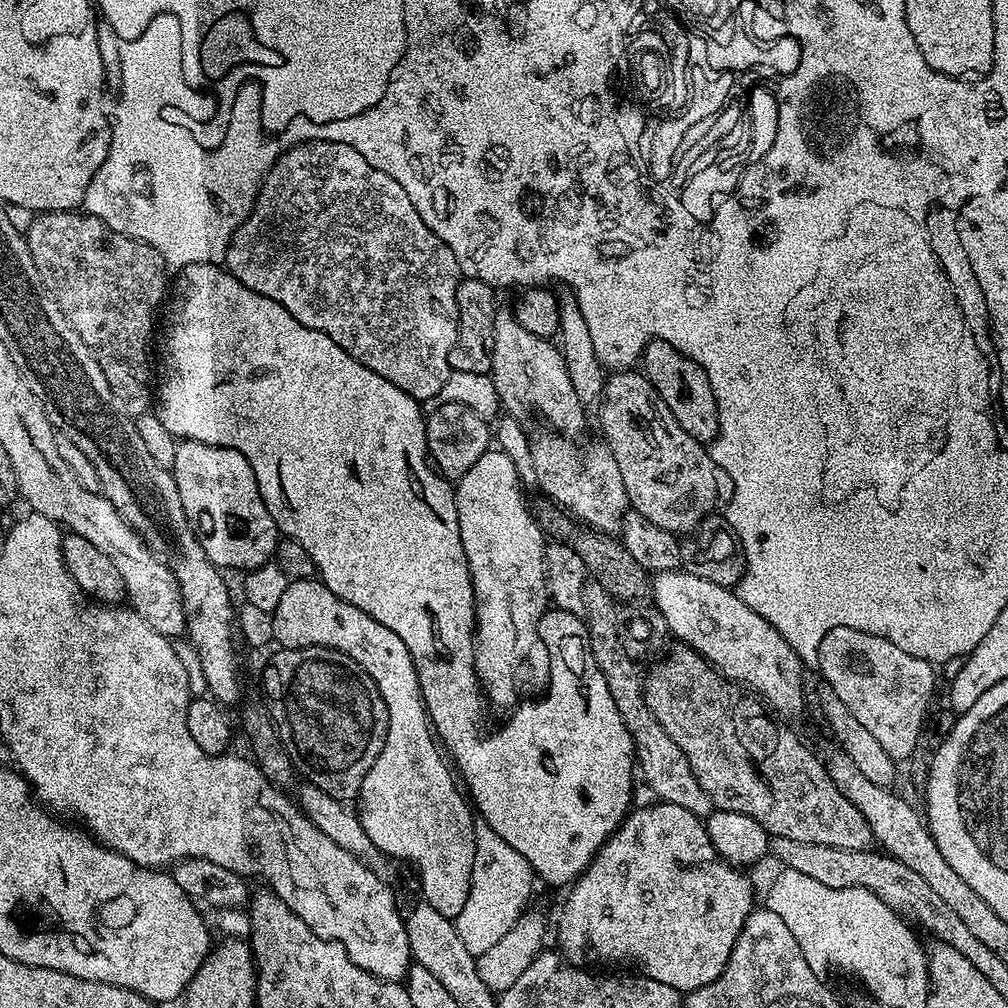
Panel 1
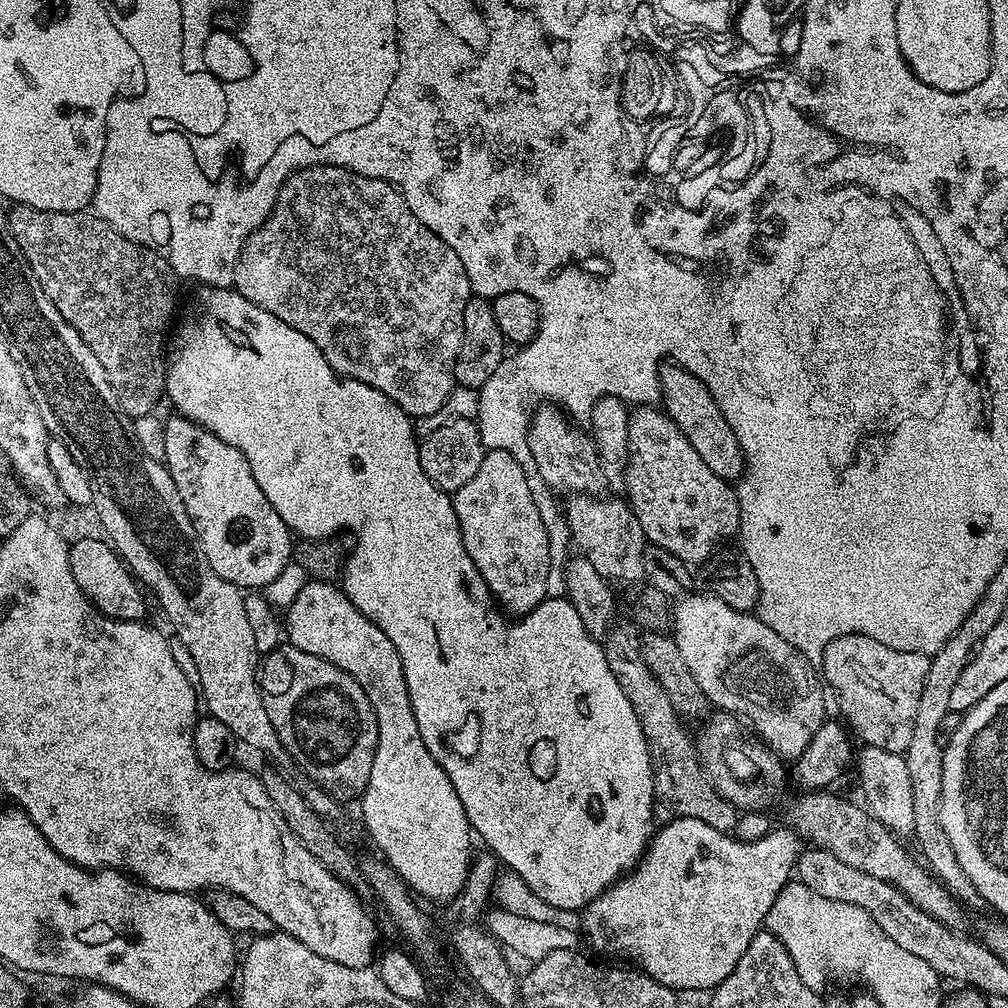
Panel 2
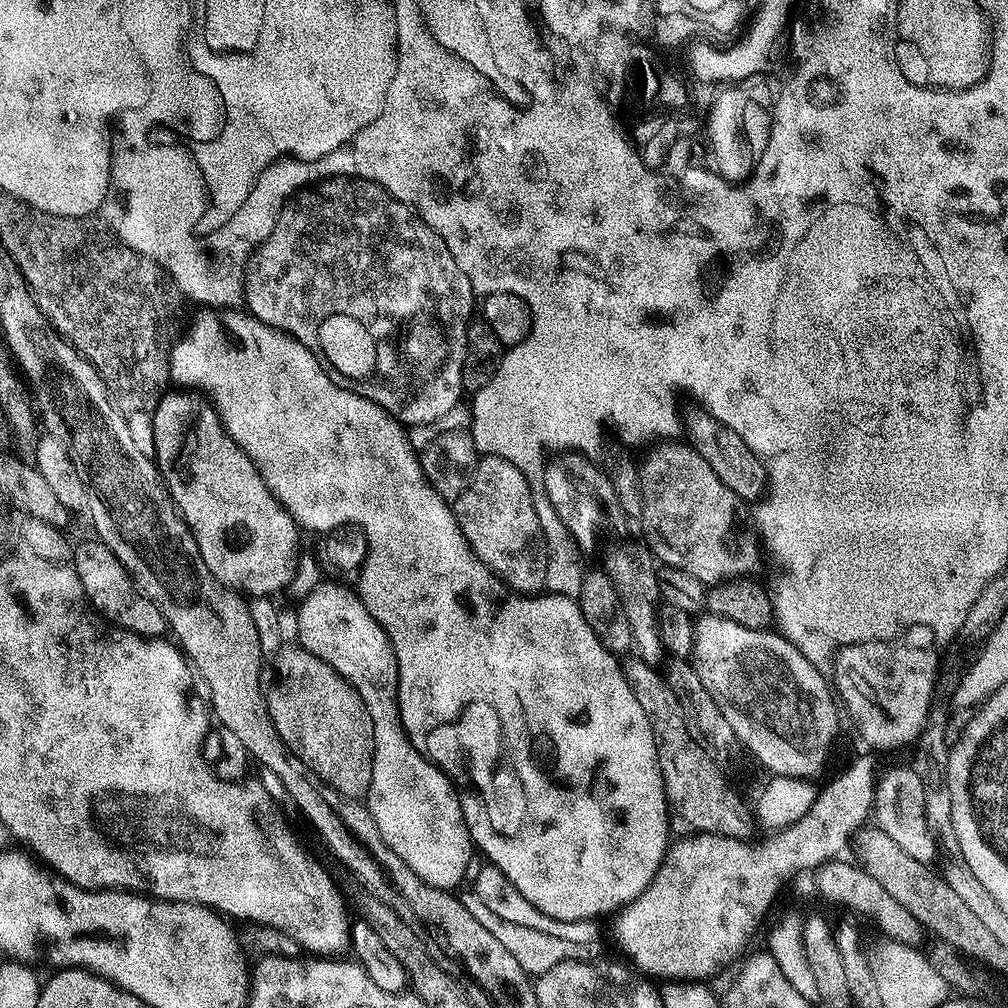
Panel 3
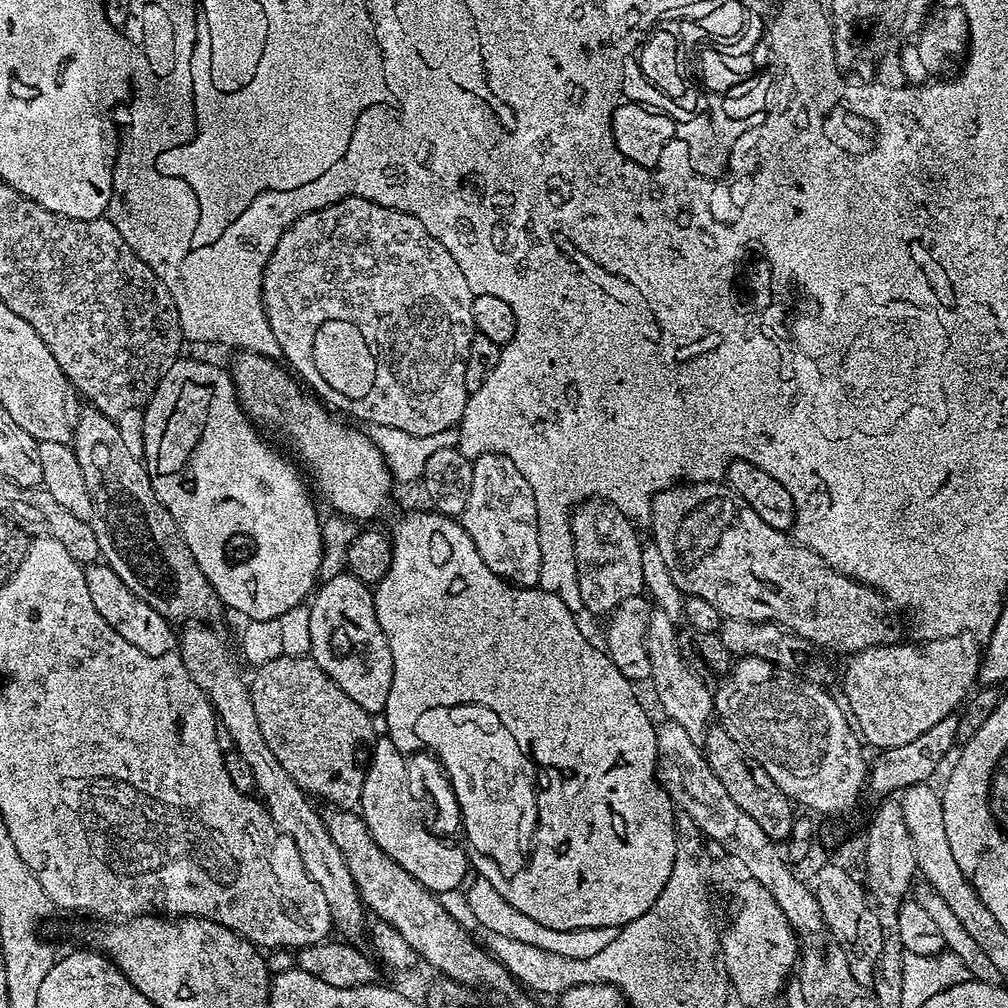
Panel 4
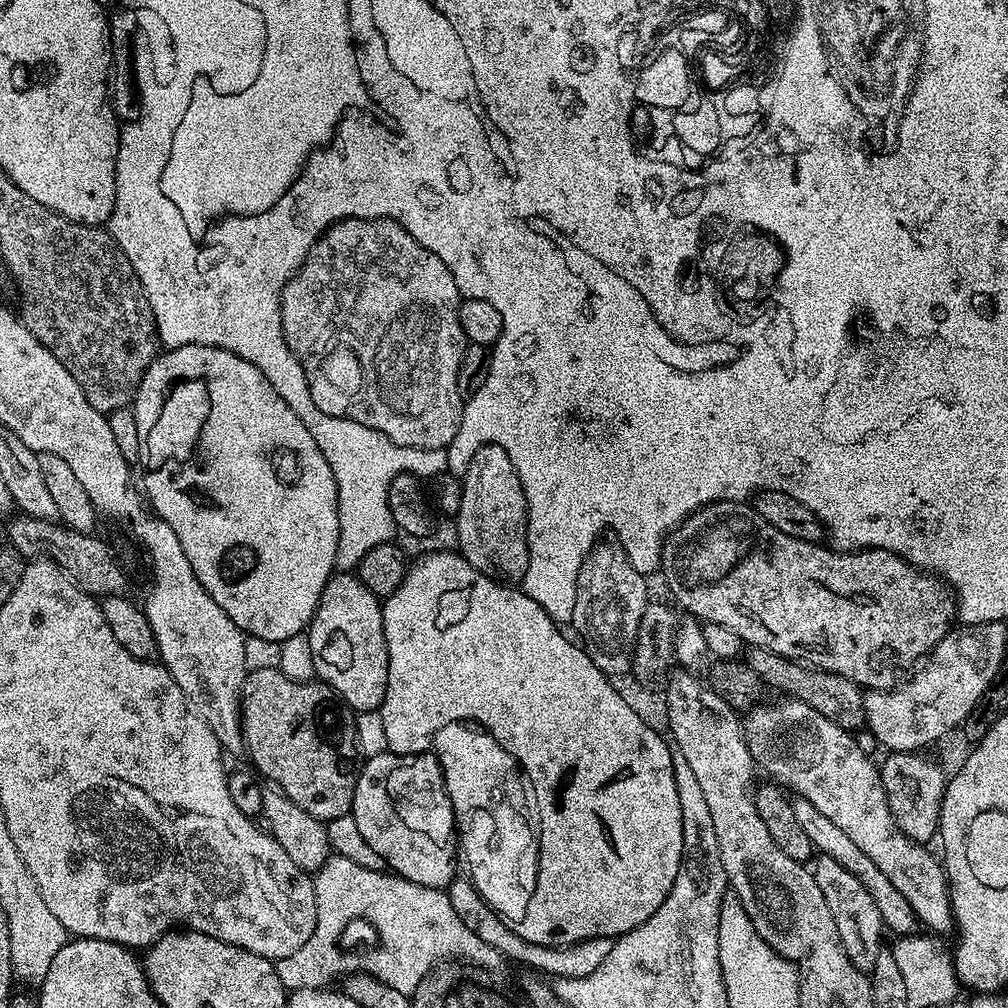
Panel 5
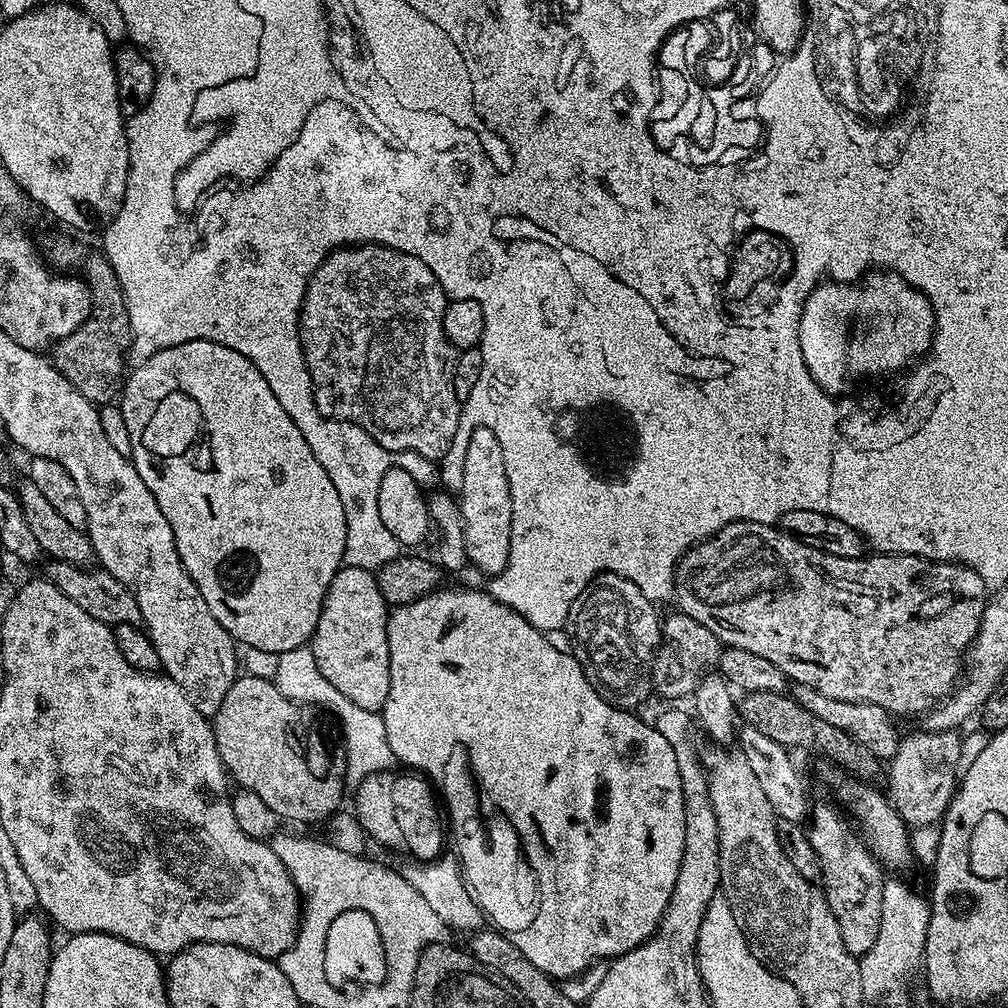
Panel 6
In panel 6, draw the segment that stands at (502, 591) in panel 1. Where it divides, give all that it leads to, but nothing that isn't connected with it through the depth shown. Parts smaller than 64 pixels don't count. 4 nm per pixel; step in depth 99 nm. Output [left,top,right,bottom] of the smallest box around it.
[458,428,510,578]

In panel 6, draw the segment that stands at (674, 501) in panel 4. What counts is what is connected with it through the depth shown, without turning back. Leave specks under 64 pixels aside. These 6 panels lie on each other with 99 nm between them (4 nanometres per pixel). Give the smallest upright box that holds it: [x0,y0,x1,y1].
[674,519,990,717]

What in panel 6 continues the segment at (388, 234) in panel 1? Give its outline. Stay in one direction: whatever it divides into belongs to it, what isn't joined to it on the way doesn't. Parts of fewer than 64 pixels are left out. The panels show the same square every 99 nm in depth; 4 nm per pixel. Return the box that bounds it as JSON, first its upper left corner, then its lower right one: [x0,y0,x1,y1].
[300,243,462,461]

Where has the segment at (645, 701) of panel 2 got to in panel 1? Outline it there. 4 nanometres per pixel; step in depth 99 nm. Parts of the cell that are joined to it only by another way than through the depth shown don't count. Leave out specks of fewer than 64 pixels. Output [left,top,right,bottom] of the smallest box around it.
[584,579,714,818]

